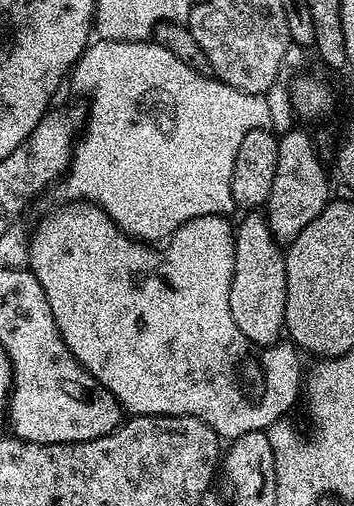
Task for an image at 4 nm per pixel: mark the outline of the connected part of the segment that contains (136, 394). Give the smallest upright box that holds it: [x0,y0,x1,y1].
[28,204,303,440]

